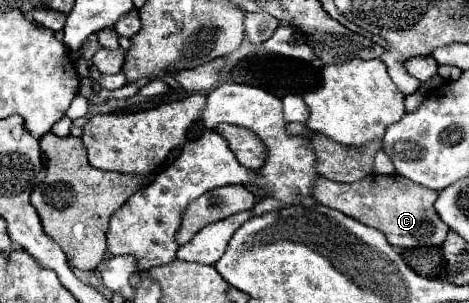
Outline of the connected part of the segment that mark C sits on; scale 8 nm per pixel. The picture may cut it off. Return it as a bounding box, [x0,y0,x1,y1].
[314,175,448,249]

